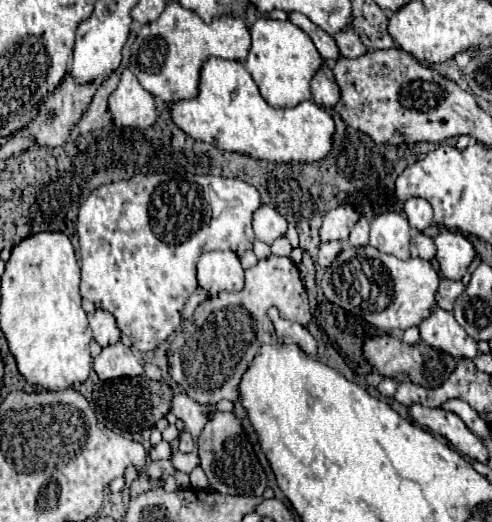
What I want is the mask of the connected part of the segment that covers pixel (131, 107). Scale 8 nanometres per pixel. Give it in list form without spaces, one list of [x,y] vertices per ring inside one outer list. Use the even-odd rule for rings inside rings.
[[[124,68],[120,84],[116,92],[112,92],[108,104],[114,116],[114,124],[120,128],[150,128],[156,120],[154,98],[142,88],[130,68]]]

